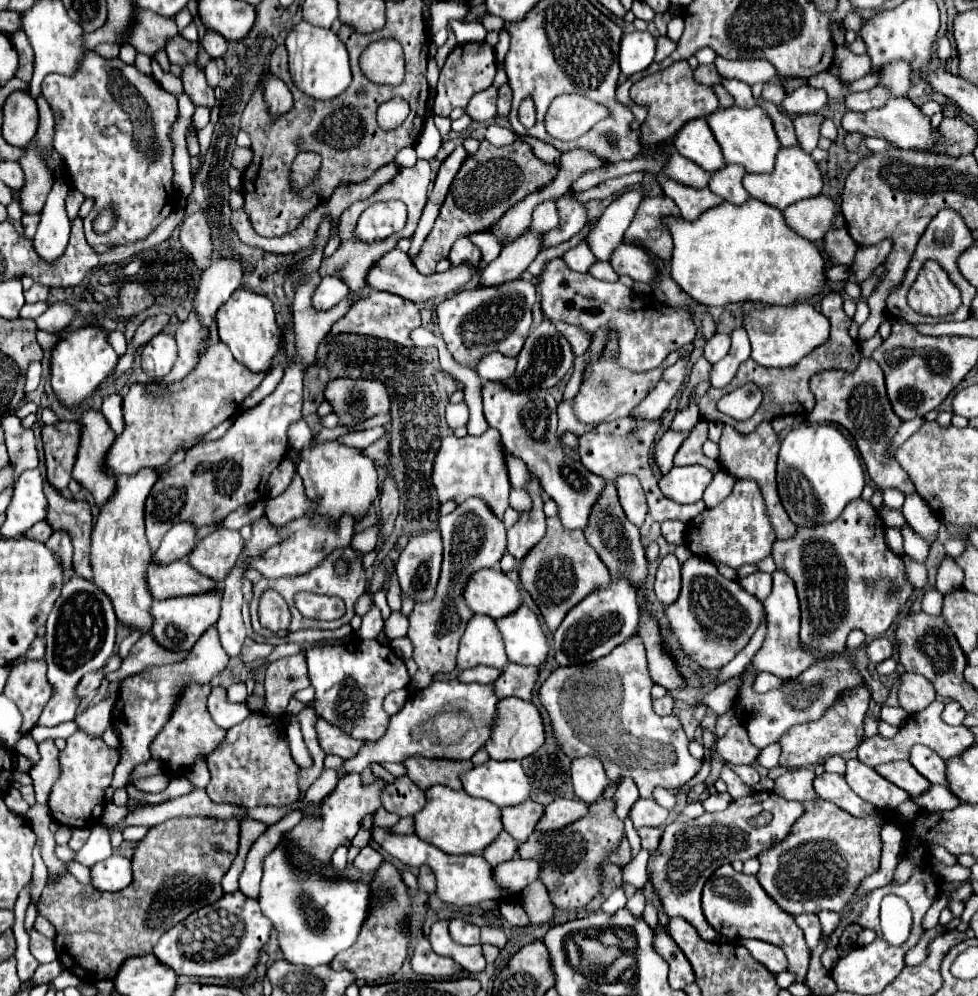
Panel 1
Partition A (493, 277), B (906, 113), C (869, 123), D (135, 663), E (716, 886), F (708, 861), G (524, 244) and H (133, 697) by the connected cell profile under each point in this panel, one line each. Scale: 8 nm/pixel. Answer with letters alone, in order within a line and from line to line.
A G
B C
D
E
F
H

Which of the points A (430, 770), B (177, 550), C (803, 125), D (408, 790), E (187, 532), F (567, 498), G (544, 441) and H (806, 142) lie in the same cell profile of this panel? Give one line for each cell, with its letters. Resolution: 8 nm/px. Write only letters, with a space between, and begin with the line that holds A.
A
B E
C H
D
F G

